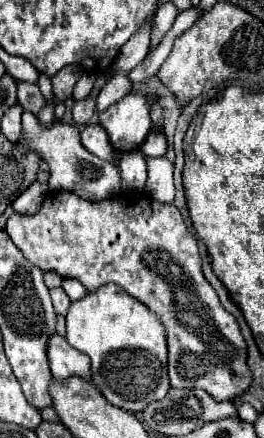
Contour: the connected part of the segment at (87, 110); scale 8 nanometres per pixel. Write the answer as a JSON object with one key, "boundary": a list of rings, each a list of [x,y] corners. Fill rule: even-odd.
{"boundary":[[[88,96],[84,100],[76,100],[74,106],[72,106],[72,116],[78,124],[88,124],[90,118],[94,116],[94,110],[96,110],[96,100],[94,96]]]}

